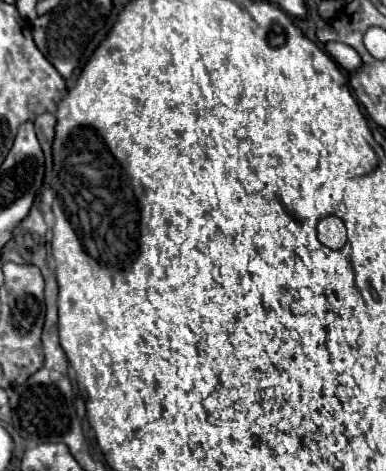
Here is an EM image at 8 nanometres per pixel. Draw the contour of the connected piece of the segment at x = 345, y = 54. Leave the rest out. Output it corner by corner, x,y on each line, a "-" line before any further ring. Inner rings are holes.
338,43
338,59
336,59
336,63
338,63
340,67
344,67
346,71
352,73
352,71
360,69
362,59
360,59
360,55
358,55
350,45

